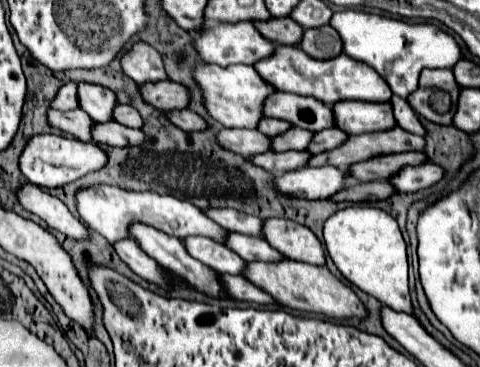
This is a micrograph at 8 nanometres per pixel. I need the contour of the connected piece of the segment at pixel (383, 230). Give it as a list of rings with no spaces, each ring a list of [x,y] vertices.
[[[348,206],[338,210],[324,222],[324,244],[332,262],[346,280],[362,292],[378,298],[382,304],[412,314],[406,242],[396,220],[388,212],[372,206]]]

